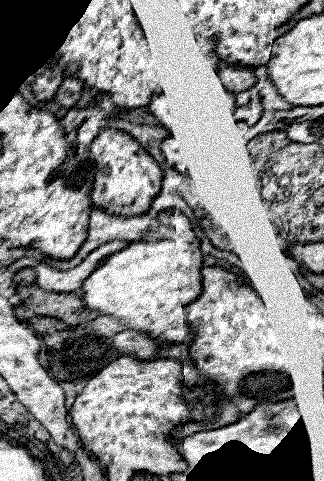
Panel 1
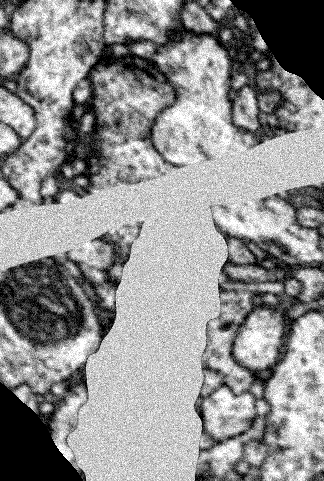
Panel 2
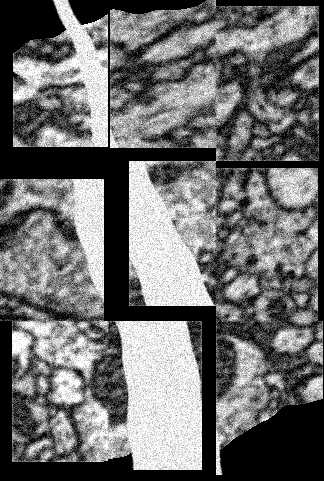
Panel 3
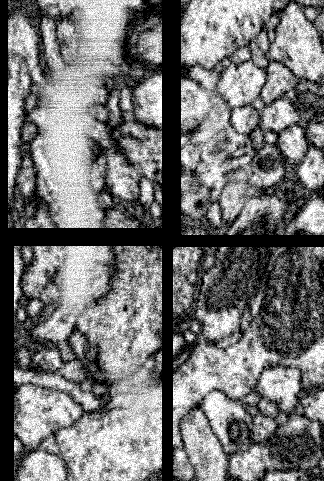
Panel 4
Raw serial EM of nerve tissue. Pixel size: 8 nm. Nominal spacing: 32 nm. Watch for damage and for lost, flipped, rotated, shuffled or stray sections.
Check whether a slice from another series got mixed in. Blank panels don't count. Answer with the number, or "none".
1

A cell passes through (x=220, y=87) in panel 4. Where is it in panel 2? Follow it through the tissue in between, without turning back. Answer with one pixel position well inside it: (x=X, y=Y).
(x=226, y=416)

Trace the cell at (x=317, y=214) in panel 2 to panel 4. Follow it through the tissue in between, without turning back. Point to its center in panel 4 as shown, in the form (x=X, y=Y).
(x=27, y=182)

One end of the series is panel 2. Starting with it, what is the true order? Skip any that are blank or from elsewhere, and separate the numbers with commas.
2, 3, 4

